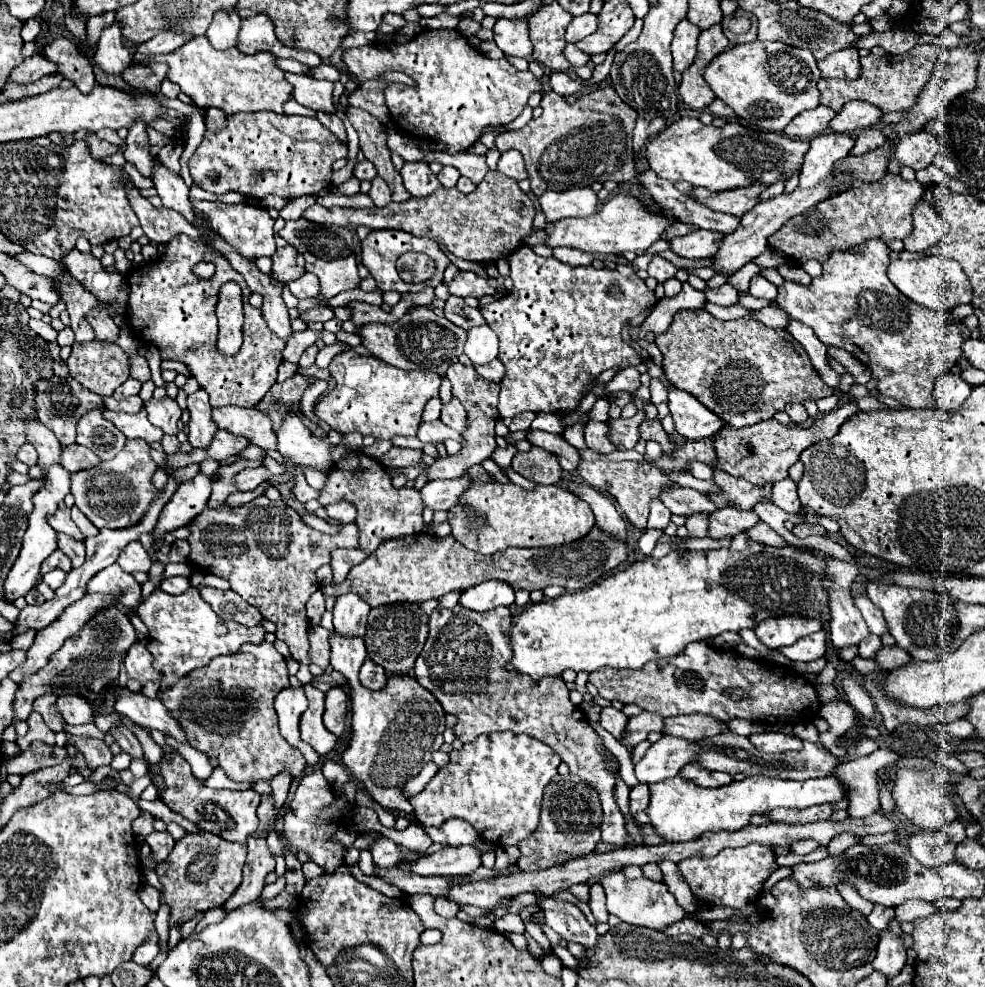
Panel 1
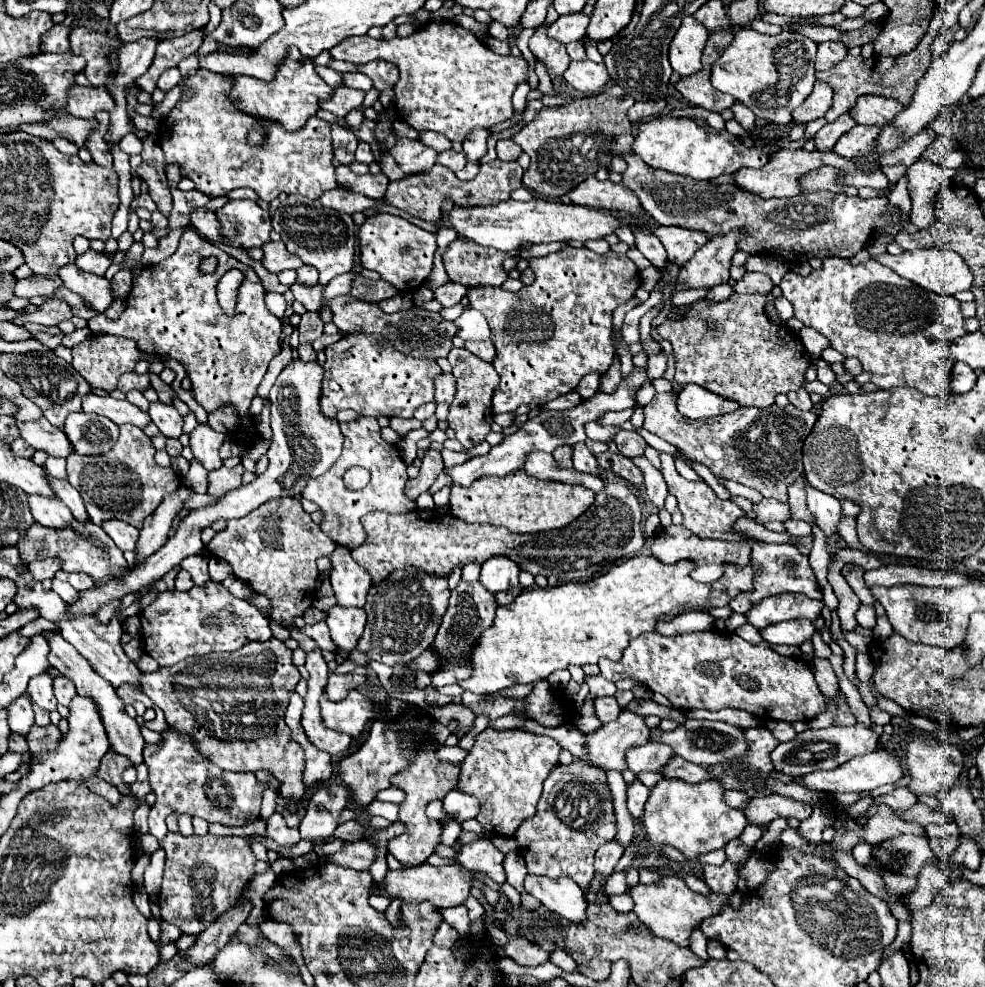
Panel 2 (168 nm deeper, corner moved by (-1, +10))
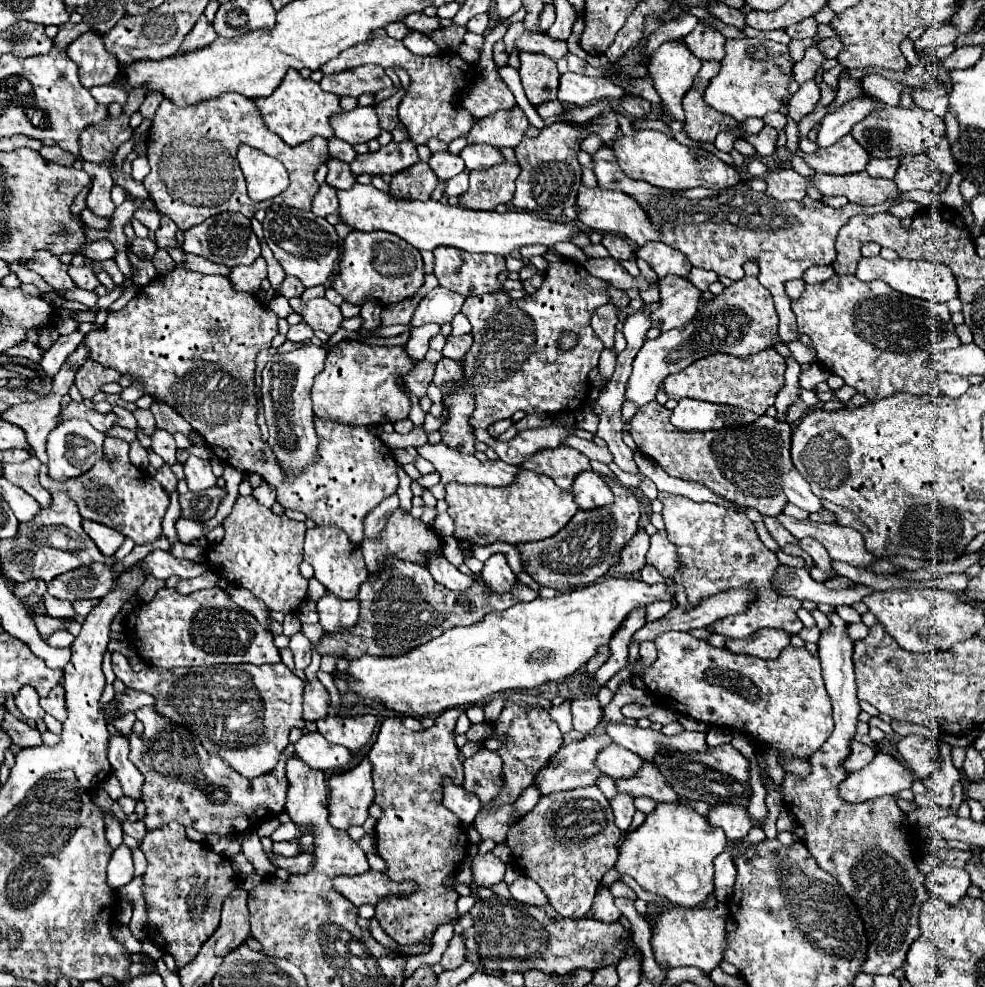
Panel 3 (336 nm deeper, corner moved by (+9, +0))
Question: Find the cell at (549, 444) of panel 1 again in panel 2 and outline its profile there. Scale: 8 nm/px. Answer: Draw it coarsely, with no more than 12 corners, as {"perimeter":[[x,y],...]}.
{"perimeter":[[584,443],[574,445],[574,469],[602,475],[594,453]]}

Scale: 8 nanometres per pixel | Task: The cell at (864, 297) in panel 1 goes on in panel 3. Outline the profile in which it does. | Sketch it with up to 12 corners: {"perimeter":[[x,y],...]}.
{"perimeter":[[856,275],[792,301],[818,363],[870,401],[930,393],[946,303]]}

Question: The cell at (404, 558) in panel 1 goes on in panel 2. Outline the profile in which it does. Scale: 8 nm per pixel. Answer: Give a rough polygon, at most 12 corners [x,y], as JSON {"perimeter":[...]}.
{"perimeter":[[608,483],[562,529],[518,535],[438,511],[368,513],[352,557],[372,583],[448,577],[504,553],[590,581],[644,545],[634,491]]}

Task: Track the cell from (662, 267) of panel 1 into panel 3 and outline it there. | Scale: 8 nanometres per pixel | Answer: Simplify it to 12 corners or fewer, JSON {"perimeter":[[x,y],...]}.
{"perimeter":[[604,235],[602,245],[614,259],[634,259],[636,249],[618,235]]}

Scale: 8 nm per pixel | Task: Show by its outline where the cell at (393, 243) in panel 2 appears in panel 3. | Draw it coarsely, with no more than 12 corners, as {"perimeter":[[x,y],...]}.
{"perimeter":[[384,231],[344,239],[332,287],[354,305],[414,297],[416,247]]}

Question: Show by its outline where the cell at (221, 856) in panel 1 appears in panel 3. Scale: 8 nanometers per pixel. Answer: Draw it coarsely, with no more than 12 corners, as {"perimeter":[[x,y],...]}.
{"perimeter":[[180,823],[146,833],[154,943],[184,967],[238,887]]}

